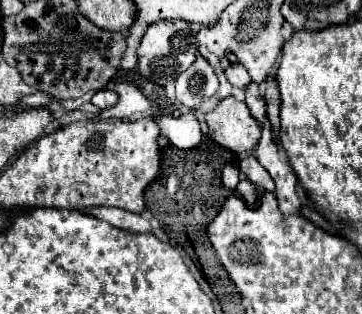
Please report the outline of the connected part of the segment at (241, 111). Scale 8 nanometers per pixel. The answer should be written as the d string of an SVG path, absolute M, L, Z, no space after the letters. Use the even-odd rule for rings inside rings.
M232 96L220 100L218 106L206 114L206 122L210 138L236 154L252 152L261 137L260 122L252 118L244 102Z

